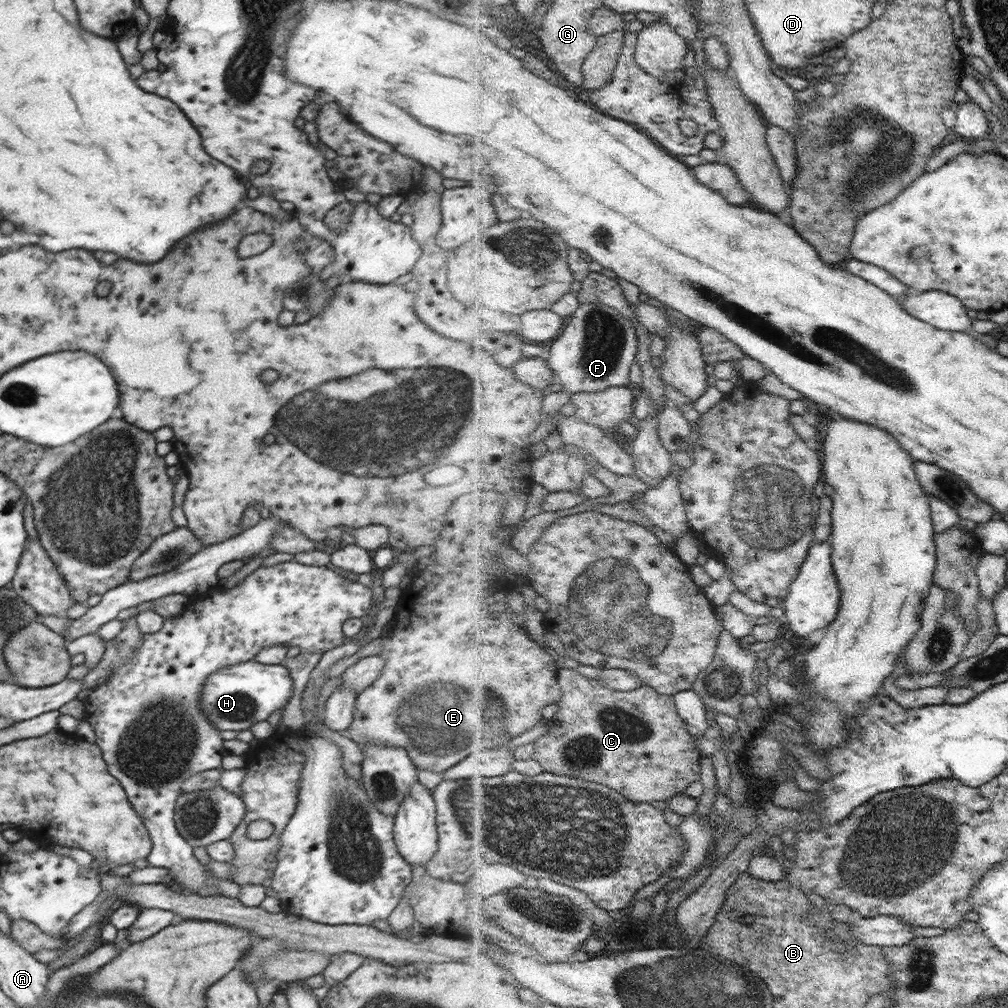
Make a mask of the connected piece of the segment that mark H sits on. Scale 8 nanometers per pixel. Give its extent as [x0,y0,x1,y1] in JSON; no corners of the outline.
[200,659,293,731]

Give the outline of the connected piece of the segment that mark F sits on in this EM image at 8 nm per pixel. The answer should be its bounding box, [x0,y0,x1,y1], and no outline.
[547,303,639,395]

